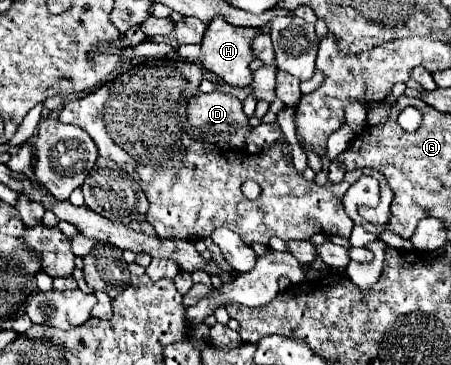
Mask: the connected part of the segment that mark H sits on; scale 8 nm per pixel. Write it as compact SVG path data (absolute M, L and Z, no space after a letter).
M214 17L214 21L210 21L206 35L200 43L202 51L200 51L200 63L204 69L216 73L218 77L222 77L226 83L230 85L250 85L252 81L252 69L250 63L256 59L252 53L252 39L262 33L262 29L252 29L252 27L236 27L230 25L224 17Z

